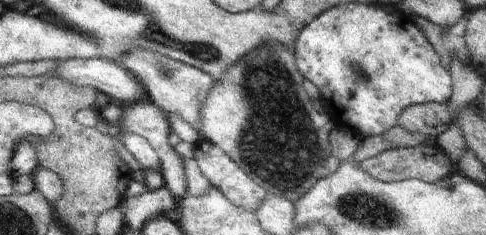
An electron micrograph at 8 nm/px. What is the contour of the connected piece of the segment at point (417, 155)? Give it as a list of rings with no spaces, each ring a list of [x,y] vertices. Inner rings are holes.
[[[419,146],[406,149],[402,147],[392,148],[378,154],[376,157],[359,162],[359,168],[382,183],[419,179],[420,181],[434,184],[434,182],[443,180],[456,171],[456,166],[449,160],[447,154],[437,146]]]

